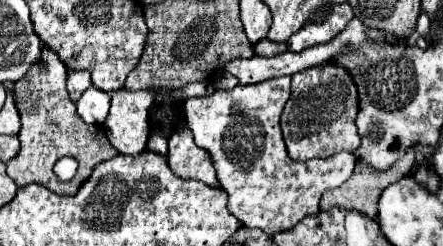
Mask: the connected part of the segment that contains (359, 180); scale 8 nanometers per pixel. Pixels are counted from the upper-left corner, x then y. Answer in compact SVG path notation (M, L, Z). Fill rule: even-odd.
M415 145L409 147L409 151L397 163L393 163L393 167L389 167L389 171L377 171L375 167L369 167L369 163L363 163L363 159L357 159L353 175L341 187L335 187L333 191L325 191L325 195L321 197L321 209L329 209L329 207L337 205L337 207L343 207L343 209L355 209L355 211L375 219L375 215L377 215L377 199L379 199L381 191L387 185L407 177L409 171L413 169L413 165L415 165Z

